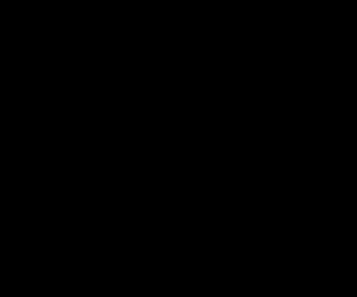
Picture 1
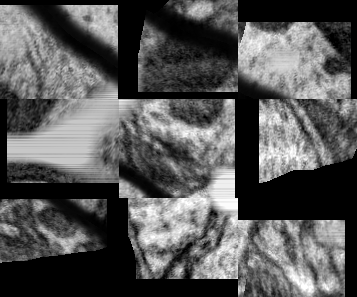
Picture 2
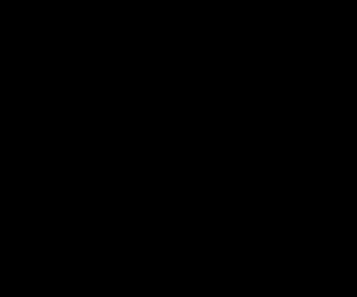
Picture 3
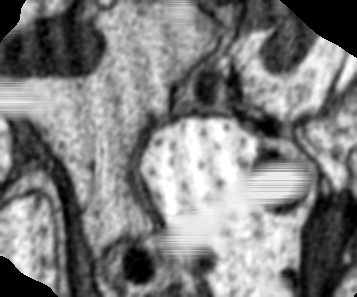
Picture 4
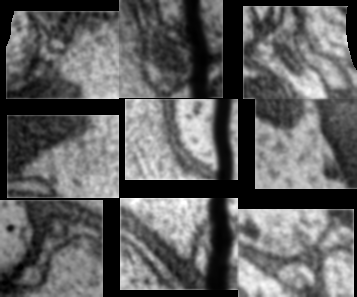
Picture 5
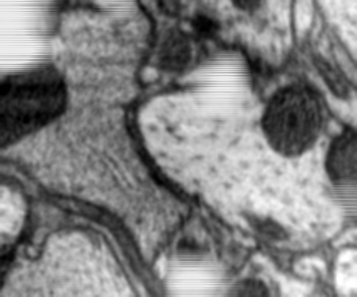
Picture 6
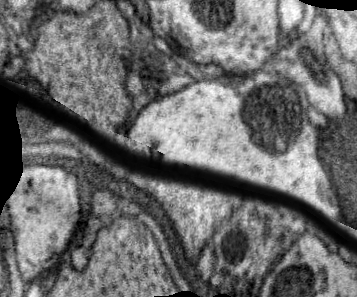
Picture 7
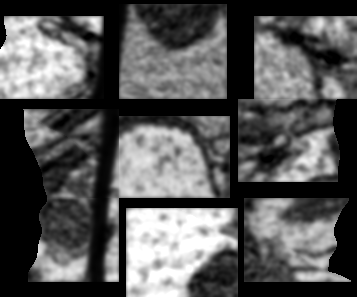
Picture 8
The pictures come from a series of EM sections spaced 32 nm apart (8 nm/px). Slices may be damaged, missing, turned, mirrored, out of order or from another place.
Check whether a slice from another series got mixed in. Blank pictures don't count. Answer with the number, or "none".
none

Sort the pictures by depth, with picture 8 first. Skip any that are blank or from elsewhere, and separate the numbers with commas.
8, 6, 7, 5, 2, 4

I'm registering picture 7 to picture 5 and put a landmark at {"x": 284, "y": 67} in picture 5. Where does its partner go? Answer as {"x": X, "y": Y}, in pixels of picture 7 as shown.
{"x": 305, "y": 74}

